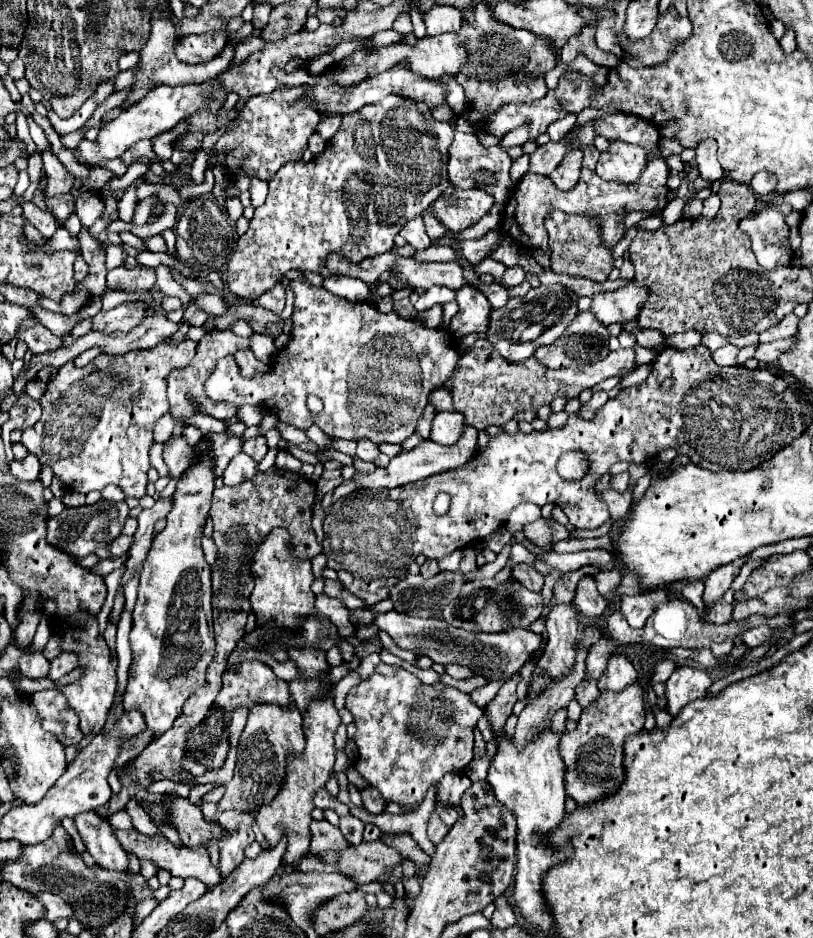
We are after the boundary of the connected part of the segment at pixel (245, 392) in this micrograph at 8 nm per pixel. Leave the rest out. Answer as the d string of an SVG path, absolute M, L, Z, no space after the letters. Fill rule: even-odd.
M290 280L288 288L294 292L294 314L292 314L292 332L290 332L290 342L276 354L274 364L268 372L262 376L252 376L246 378L240 374L240 368L234 360L234 356L226 356L218 360L212 376L204 382L204 394L212 402L226 402L226 404L252 404L252 406L262 406L266 410L274 408L280 422L292 424L300 430L308 430L312 424L316 424L328 438L342 438L342 440L372 440L376 444L402 444L408 436L414 434L416 422L420 420L420 414L424 406L428 404L428 396L432 390L444 386L458 362L458 352L454 348L454 340L450 330L444 326L438 328L426 328L418 320L406 320L400 318L396 312L382 314L378 312L372 302L348 302L340 296L332 296L320 286L312 286L306 280ZM368 348L384 348L384 356L392 356L392 396L396 396L396 408L392 408L392 416L388 416L388 428L360 428L360 424L352 424L348 420L348 392L352 392L352 360L360 356L360 352L368 352ZM314 394L322 400L324 408L320 414L310 414L306 408L306 398Z

